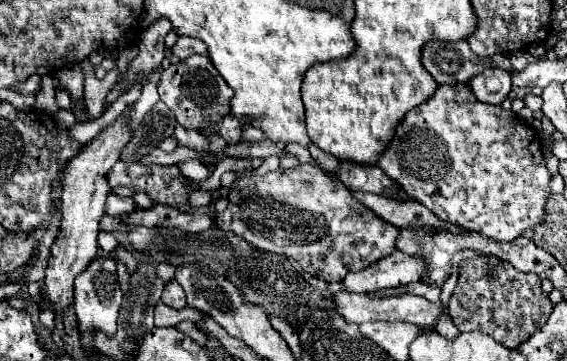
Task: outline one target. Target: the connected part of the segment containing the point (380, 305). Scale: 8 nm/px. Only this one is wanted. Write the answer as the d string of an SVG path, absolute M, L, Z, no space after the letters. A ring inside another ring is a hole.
M339 292L331 296L333 300L333 310L345 318L345 322L351 324L363 324L363 322L375 322L375 320L385 320L385 322L411 322L417 326L435 326L437 316L441 314L441 304L439 302L429 302L421 296L413 294L403 294L403 296L389 296L389 298L377 298L371 300L367 294L351 294L351 292Z

